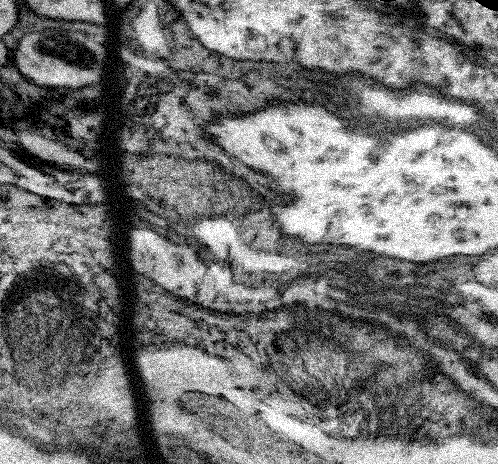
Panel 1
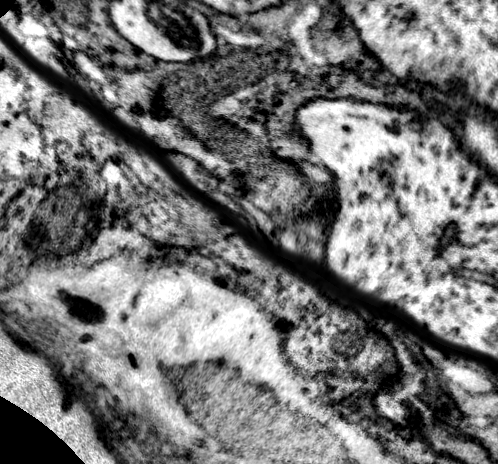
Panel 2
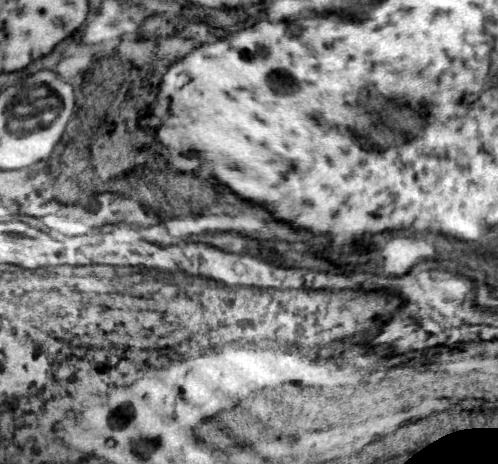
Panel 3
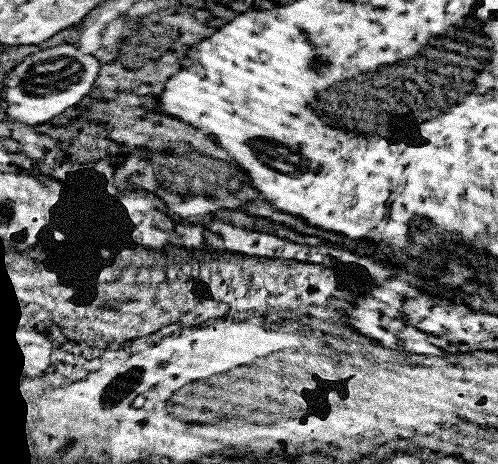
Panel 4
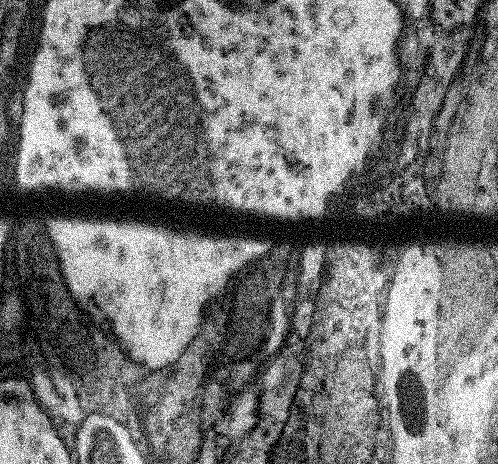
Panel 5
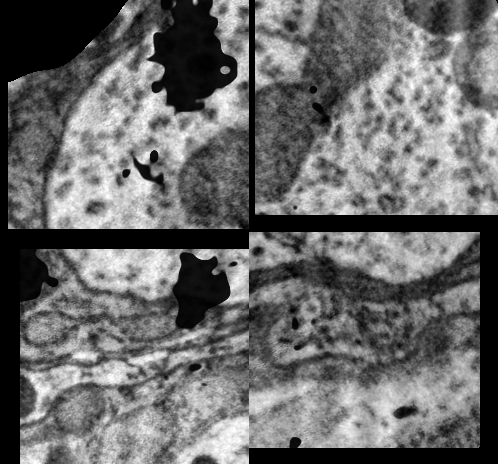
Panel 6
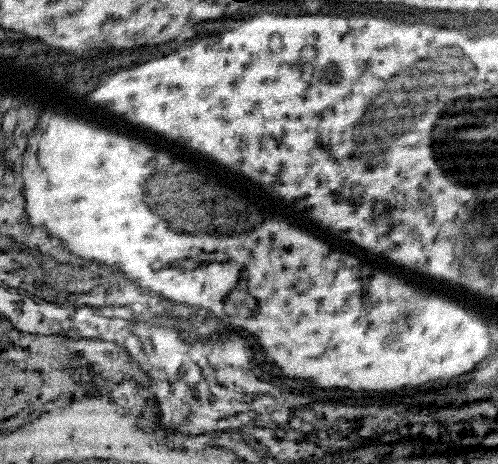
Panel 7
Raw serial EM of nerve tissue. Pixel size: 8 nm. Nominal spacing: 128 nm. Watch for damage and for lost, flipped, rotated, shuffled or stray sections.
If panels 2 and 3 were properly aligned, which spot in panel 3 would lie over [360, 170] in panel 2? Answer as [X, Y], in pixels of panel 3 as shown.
[269, 120]

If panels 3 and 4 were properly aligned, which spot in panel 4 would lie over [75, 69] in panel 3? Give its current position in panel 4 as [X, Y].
[110, 42]

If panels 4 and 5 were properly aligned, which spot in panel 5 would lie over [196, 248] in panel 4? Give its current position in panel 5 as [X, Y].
[304, 317]

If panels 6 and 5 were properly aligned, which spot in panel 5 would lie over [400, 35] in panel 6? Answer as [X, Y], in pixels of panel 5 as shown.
[168, 39]

